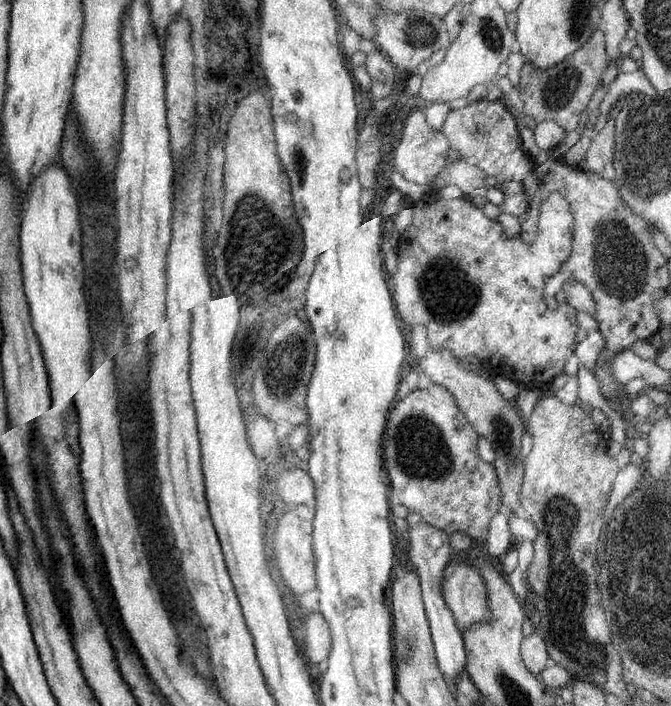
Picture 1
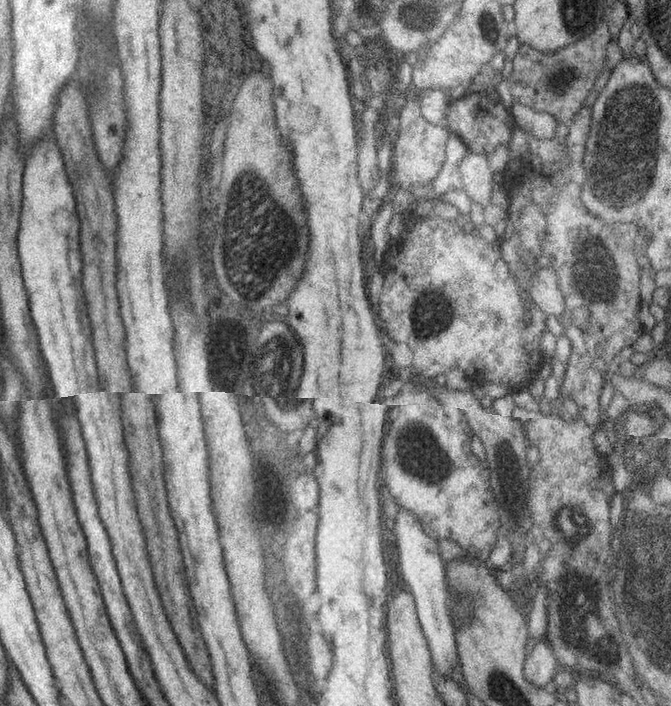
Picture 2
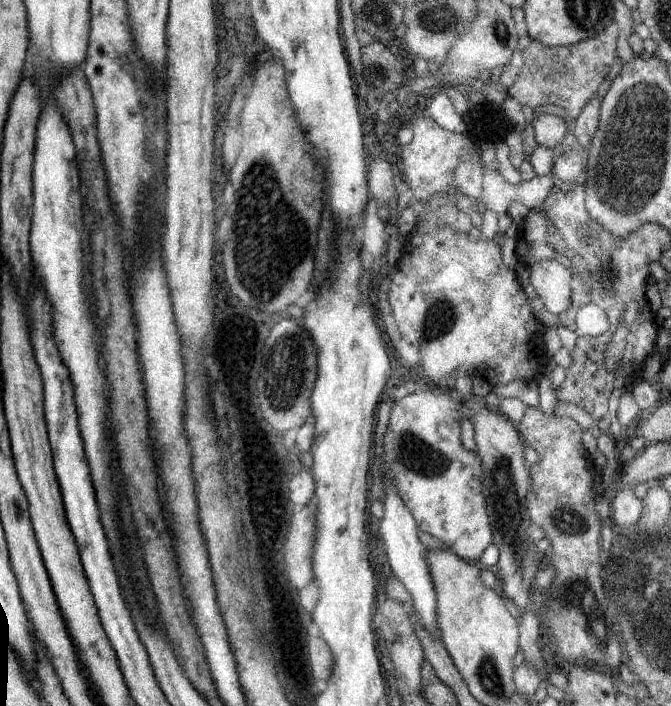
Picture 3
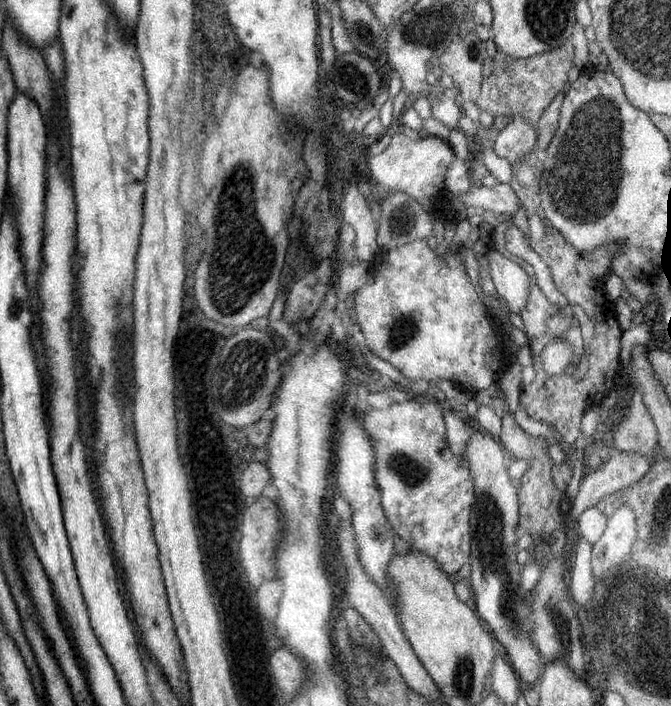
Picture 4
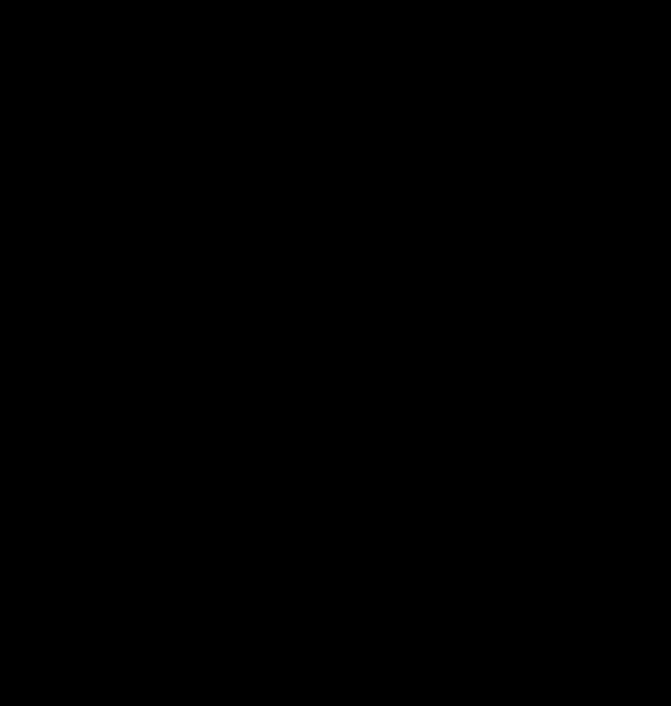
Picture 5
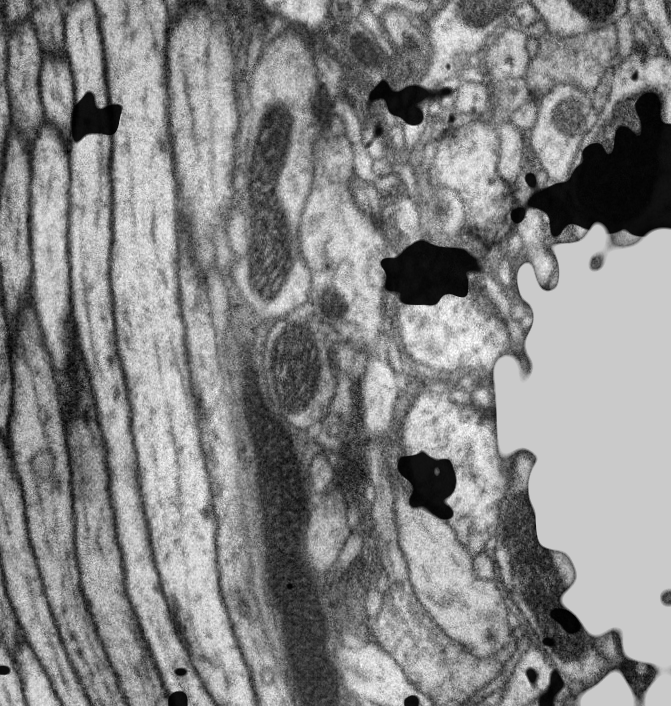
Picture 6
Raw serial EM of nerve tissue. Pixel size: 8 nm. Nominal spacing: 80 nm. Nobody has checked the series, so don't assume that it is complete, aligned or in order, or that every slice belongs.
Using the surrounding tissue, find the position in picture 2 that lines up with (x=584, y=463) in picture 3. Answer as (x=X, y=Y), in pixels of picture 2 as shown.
(x=593, y=463)

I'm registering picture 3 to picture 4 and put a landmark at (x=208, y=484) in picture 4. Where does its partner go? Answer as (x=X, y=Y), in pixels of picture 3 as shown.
(x=264, y=488)

